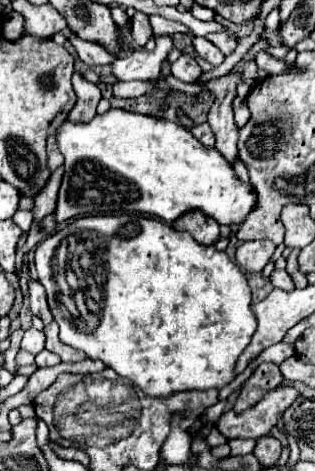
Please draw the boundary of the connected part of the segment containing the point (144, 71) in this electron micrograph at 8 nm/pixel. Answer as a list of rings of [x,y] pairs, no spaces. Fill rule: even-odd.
[[[171,36],[157,38],[157,50],[151,54],[137,54],[133,52],[129,58],[115,58],[111,68],[113,76],[119,82],[129,82],[129,80],[151,80],[159,78],[161,66],[167,58],[167,54],[173,48]]]

